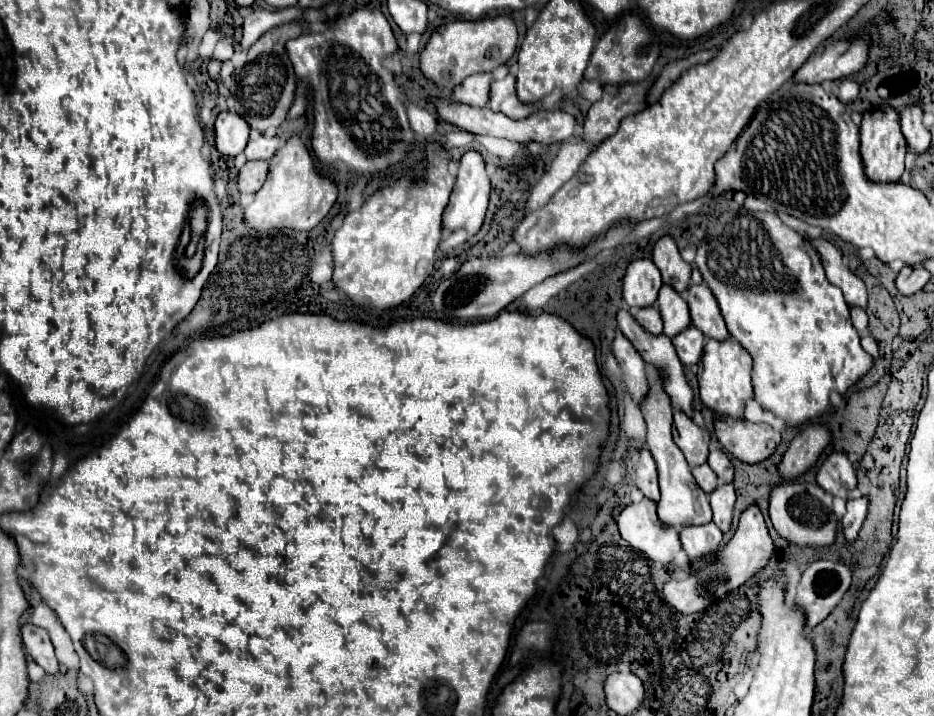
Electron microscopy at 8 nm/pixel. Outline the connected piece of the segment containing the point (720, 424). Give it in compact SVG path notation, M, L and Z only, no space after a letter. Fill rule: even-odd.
M746 418L714 420L718 442L738 460L758 464L766 460L780 444L780 434L768 424L754 424Z

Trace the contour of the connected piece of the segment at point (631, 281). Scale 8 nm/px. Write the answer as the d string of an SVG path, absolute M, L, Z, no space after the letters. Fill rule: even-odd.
M642 258L632 262L624 276L624 300L628 308L654 306L660 286L660 270L654 266L652 260Z

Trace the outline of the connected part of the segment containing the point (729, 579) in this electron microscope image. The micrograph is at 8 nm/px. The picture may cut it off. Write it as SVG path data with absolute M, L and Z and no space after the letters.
M752 506L742 514L732 540L720 552L716 552L714 556L708 558L706 568L702 568L696 574L690 574L686 580L666 582L664 596L670 602L670 606L676 608L678 612L684 612L684 614L702 612L706 606L712 604L712 598L720 598L726 592L742 586L748 578L752 578L768 562L772 550L774 550L774 544L768 534L764 516L756 506Z

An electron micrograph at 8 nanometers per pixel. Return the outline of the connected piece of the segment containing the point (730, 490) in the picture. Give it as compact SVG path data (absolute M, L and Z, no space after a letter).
M720 484L710 494L710 506L712 506L712 522L722 530L728 532L732 524L732 508L736 502L736 492L732 484Z

